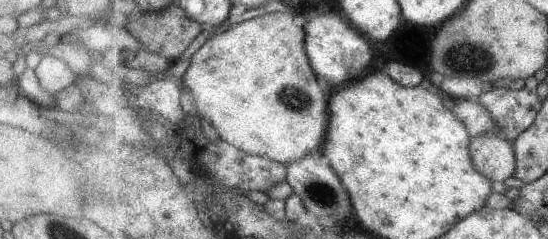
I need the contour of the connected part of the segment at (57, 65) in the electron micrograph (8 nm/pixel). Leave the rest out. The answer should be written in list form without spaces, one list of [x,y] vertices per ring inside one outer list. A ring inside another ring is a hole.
[[[47,54],[42,55],[34,74],[39,81],[39,88],[51,94],[71,85],[76,76],[63,60]]]

